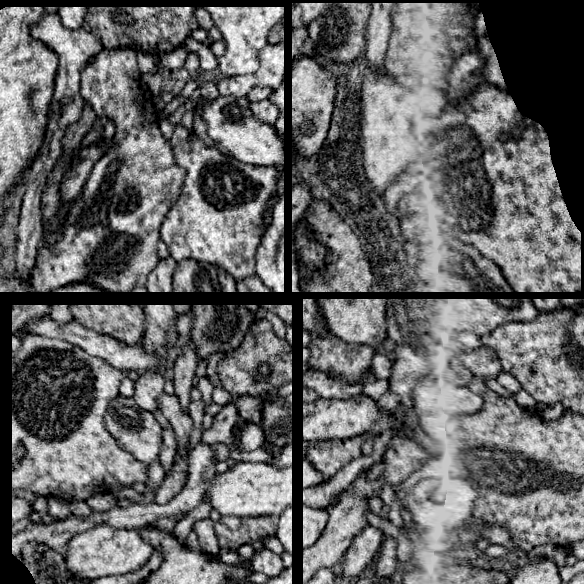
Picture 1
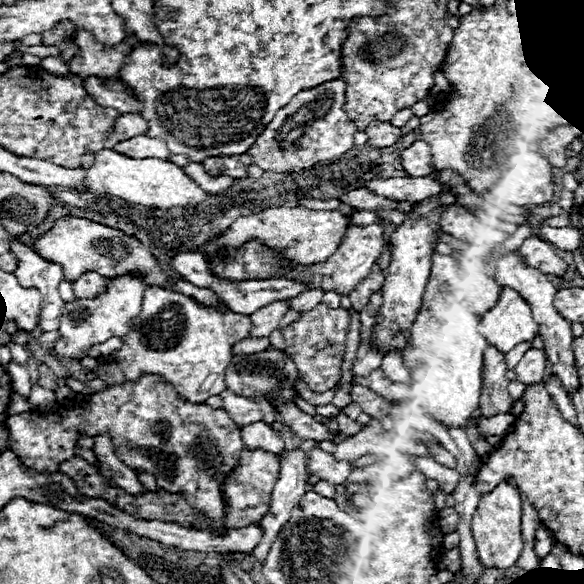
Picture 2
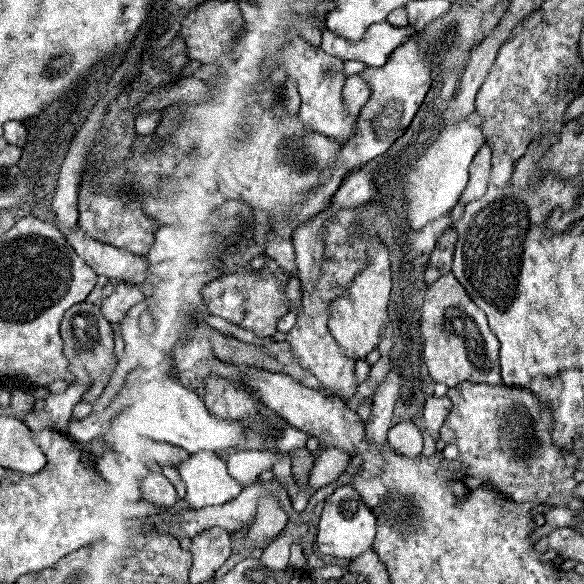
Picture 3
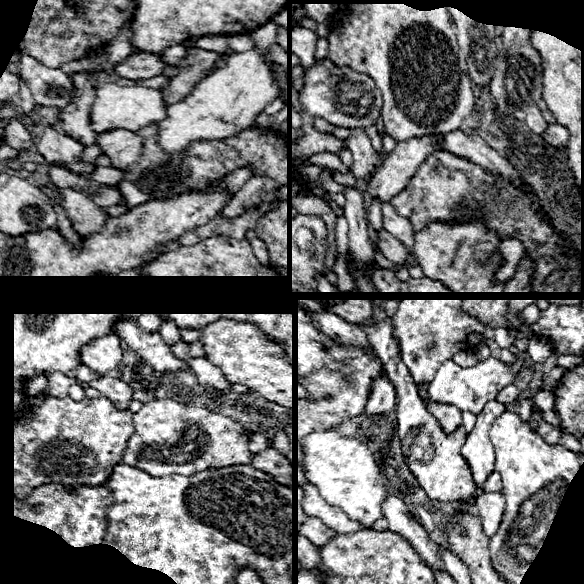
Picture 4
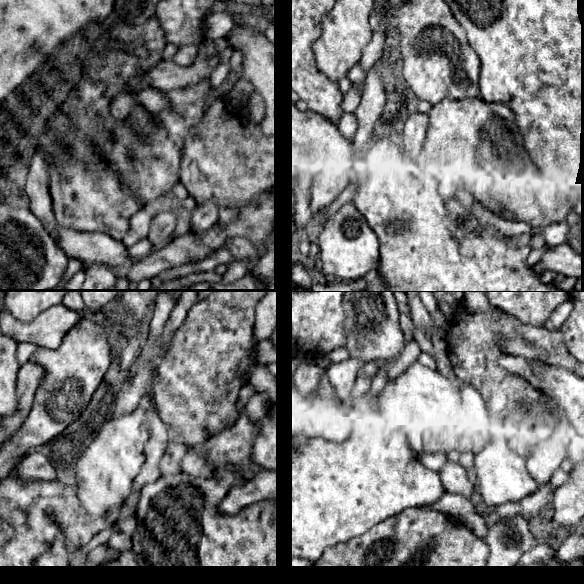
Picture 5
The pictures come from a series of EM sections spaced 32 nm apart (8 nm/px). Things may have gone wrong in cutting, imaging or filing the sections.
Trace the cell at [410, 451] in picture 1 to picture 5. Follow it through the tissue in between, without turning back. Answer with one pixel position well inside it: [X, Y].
[328, 182]

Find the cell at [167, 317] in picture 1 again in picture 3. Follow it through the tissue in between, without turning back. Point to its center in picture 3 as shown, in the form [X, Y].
[169, 247]

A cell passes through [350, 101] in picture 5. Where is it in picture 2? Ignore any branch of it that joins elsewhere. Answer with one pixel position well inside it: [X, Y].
[397, 216]

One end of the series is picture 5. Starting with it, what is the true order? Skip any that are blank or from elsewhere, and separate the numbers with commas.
5, 4, 3, 2, 1

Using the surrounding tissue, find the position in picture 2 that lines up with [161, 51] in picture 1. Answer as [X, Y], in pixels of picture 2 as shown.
[9, 384]

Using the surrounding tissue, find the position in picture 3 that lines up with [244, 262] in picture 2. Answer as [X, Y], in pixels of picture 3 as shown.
[344, 246]

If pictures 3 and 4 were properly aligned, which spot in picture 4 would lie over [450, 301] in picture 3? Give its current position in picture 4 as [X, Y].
[216, 447]

